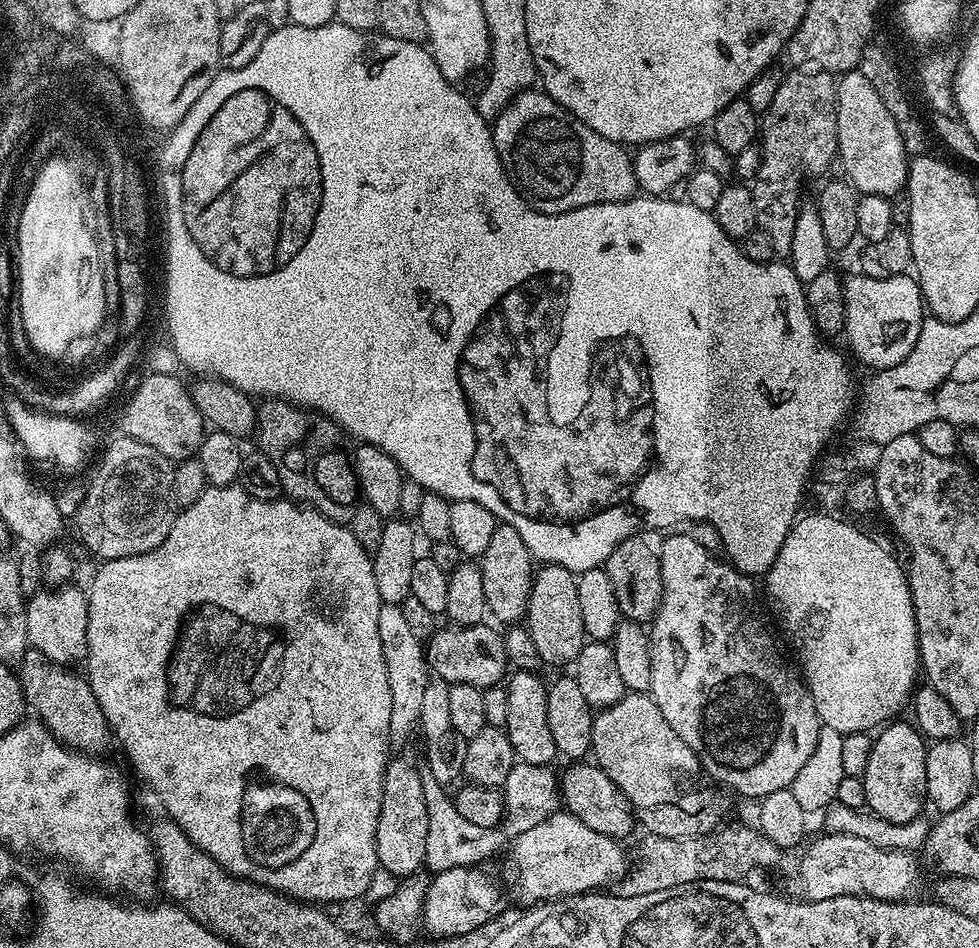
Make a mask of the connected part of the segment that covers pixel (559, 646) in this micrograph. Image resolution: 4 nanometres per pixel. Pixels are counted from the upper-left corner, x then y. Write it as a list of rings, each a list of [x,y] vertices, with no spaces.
[[[544,564],[532,577],[528,599],[526,627],[541,661],[548,664],[571,665],[586,643],[582,626],[582,610],[578,610],[577,577],[557,564]]]

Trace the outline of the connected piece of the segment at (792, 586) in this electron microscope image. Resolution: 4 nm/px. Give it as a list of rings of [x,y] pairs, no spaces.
[[[815,514],[812,518],[802,518],[793,523],[788,531],[788,537],[782,542],[782,550],[778,550],[778,558],[772,564],[772,568],[766,574],[768,580],[768,592],[776,599],[780,612],[784,615],[784,628],[788,631],[788,640],[800,659],[799,671],[802,679],[808,686],[808,692],[814,698],[814,706],[820,715],[820,723],[826,727],[847,734],[850,732],[871,733],[881,726],[895,721],[900,711],[905,711],[910,697],[914,692],[914,685],[921,675],[920,651],[918,650],[918,638],[916,637],[916,619],[914,618],[914,606],[912,595],[908,589],[908,578],[905,569],[875,540],[864,532],[859,532],[852,524],[839,520],[836,516],[822,516]]]

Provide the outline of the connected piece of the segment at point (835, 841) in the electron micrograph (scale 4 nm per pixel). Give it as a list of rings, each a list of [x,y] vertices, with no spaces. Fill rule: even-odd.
[[[830,832],[809,846],[800,860],[796,876],[800,879],[800,892],[804,900],[825,900],[835,896],[872,896],[876,900],[899,900],[920,880],[921,861],[910,852],[890,850],[854,838],[854,834]]]

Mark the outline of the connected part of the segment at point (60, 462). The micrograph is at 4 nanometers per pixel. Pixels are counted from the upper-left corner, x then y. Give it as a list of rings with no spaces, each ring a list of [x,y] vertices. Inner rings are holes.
[[[5,395],[2,411],[7,415],[7,422],[11,426],[11,430],[21,445],[25,457],[36,467],[36,465],[44,472],[56,472],[58,474],[70,474],[66,476],[74,476],[78,474],[89,460],[97,442],[98,434],[94,427],[88,424],[89,421],[73,416],[50,415],[48,412],[42,412],[39,409],[30,408],[17,396]]]

